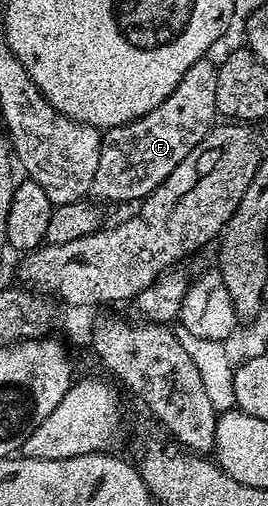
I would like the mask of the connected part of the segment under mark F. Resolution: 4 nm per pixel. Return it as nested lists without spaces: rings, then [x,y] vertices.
[[[207,56],[200,58],[182,76],[178,88],[162,100],[150,112],[146,112],[141,118],[135,118],[132,122],[125,122],[123,126],[109,126],[103,131],[100,140],[100,151],[98,152],[98,172],[94,172],[92,181],[91,197],[96,200],[105,198],[108,202],[133,202],[139,203],[186,160],[186,156],[198,143],[212,131],[214,123],[218,118],[216,109],[216,97],[218,96],[218,66],[211,62]]]

